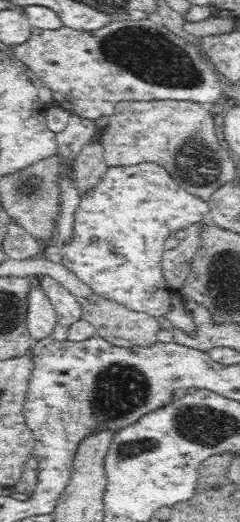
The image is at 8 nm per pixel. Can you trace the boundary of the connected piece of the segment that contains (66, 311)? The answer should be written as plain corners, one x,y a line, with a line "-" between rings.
40,274
35,277
35,280
51,301
56,313
56,326
50,337
58,340
58,342
66,341
68,338
66,328
72,322
81,319
80,304
73,294
61,285
60,281
54,280
49,274

